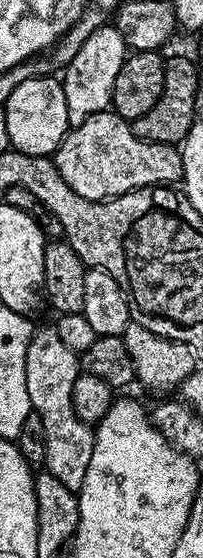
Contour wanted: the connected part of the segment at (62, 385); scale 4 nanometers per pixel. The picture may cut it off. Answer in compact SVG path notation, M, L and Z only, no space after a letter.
M55 327L37 328L33 332L30 347L26 347L26 391L30 395L32 411L40 416L42 428L46 431L43 464L58 483L73 491L80 490L82 479L86 479L86 467L90 467L96 438L93 426L82 423L82 419L74 415L74 403L70 403L70 391L74 391L74 379L79 372L78 354L58 339Z

